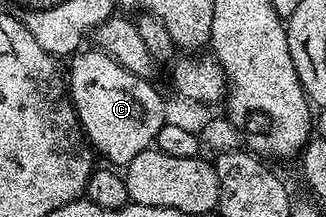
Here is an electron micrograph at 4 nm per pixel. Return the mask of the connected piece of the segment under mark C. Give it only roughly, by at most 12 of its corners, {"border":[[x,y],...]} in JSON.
{"border":[[105,51],[71,56],[93,152],[126,165],[166,121],[152,79]]}

